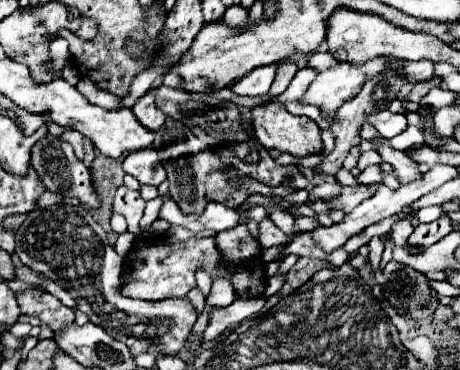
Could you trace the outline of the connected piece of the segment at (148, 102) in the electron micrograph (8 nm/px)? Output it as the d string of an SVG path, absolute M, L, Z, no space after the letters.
M154 91L146 97L142 97L136 105L134 105L134 115L136 119L150 131L158 131L158 127L164 123L166 115L162 115L162 111L158 111L158 107L154 107Z

